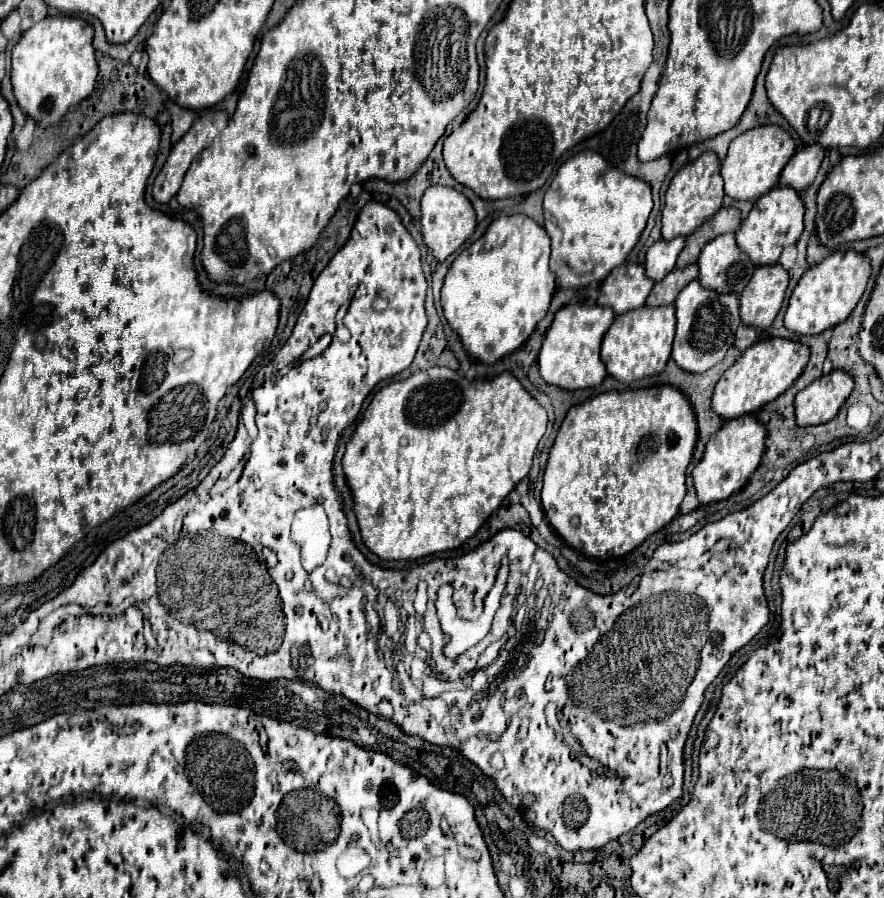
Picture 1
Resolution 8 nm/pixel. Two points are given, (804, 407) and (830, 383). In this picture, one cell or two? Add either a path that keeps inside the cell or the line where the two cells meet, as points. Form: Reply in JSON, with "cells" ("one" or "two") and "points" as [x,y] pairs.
{"cells":"one","points":[[805,408]]}

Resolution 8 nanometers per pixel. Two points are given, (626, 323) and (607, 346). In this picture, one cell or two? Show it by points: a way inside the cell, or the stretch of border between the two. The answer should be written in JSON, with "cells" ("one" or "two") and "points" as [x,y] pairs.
{"cells":"one","points":[[615,332]]}

